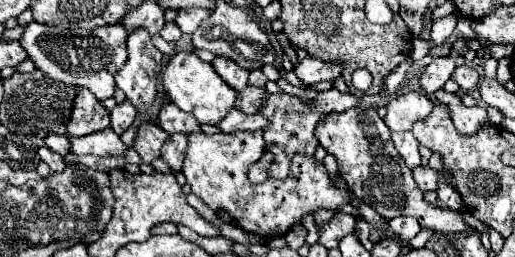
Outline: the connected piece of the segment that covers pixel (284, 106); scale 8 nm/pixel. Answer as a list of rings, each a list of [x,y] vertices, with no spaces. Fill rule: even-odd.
[[[334,88],[326,90],[326,92],[318,92],[318,96],[314,100],[302,100],[292,94],[268,94],[266,92],[266,102],[262,102],[260,114],[264,114],[268,118],[268,126],[264,130],[266,152],[270,152],[274,156],[274,162],[268,168],[268,176],[284,180],[290,174],[290,160],[294,154],[312,156],[316,152],[318,140],[314,136],[314,128],[316,128],[318,120],[334,110],[348,110],[354,106],[358,106],[358,98],[354,94],[342,94]]]

